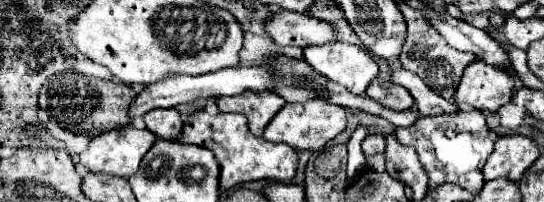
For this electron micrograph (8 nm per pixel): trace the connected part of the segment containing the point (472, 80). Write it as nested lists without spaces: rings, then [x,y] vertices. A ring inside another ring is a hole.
[[[475,60],[465,68],[461,84],[455,90],[455,100],[477,110],[497,112],[511,100],[513,86],[515,80],[505,70]]]

